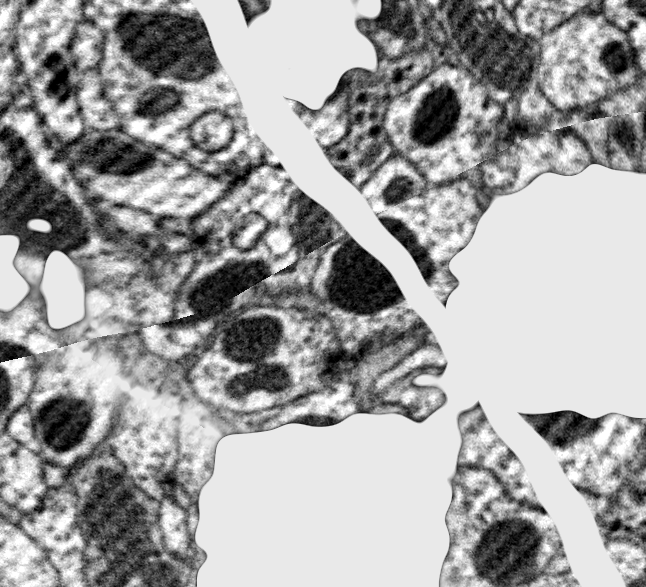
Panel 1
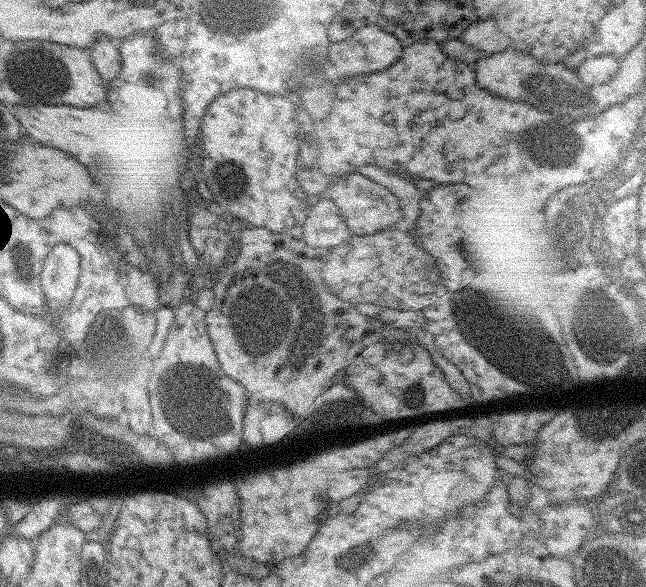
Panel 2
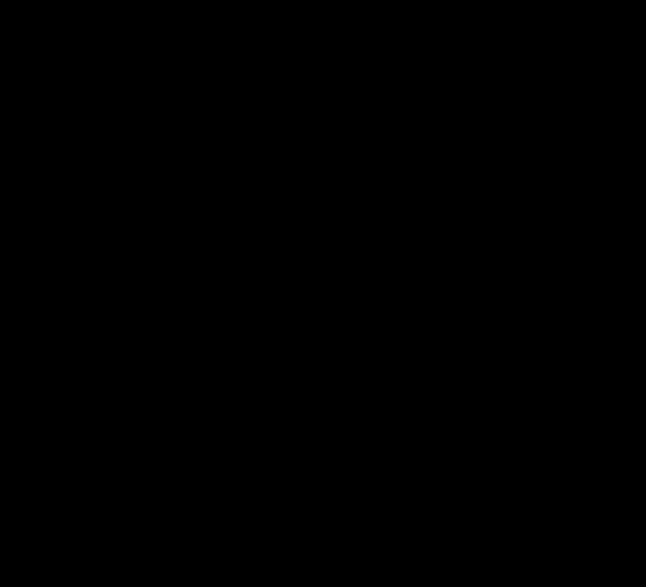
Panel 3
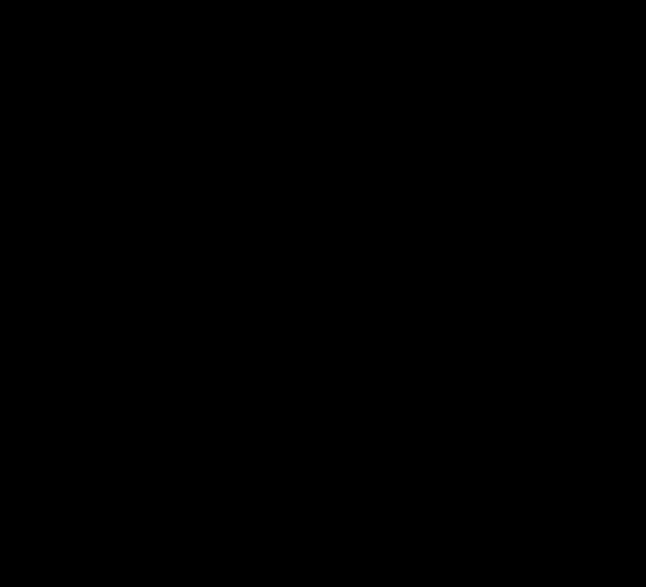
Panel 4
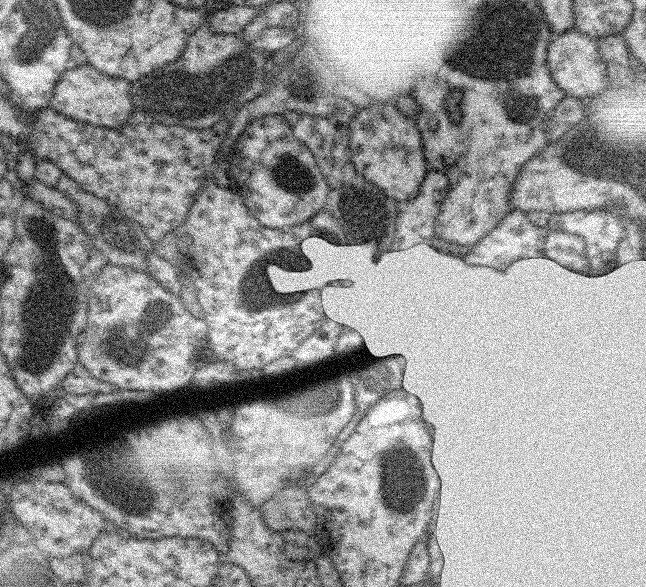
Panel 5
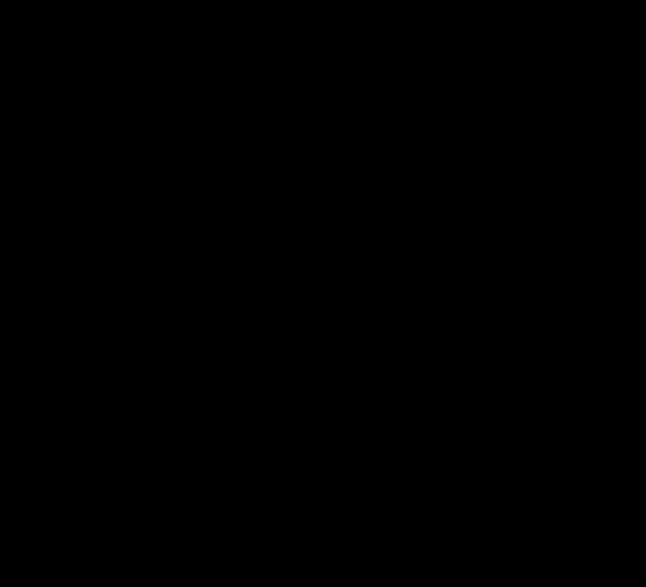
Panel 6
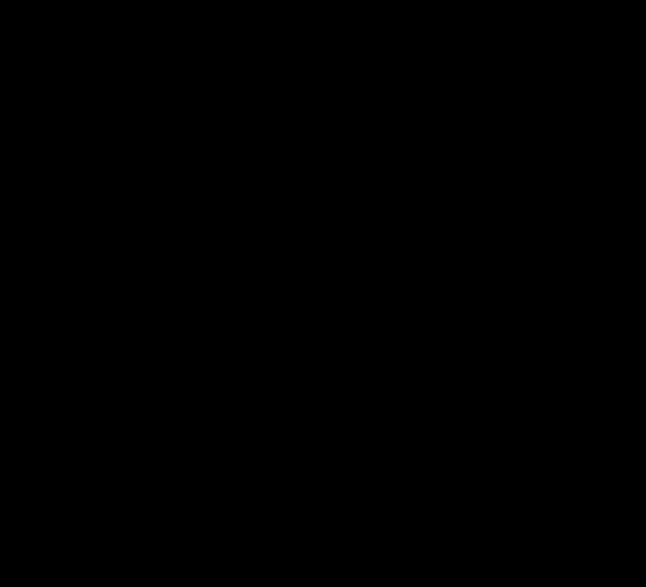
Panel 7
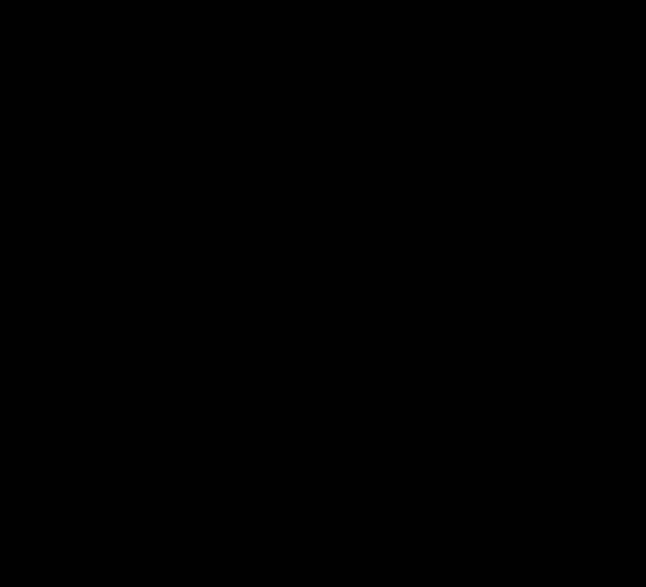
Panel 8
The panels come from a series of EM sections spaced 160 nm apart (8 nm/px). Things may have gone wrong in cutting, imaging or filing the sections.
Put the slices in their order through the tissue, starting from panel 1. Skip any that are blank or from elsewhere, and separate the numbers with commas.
1, 5, 2

